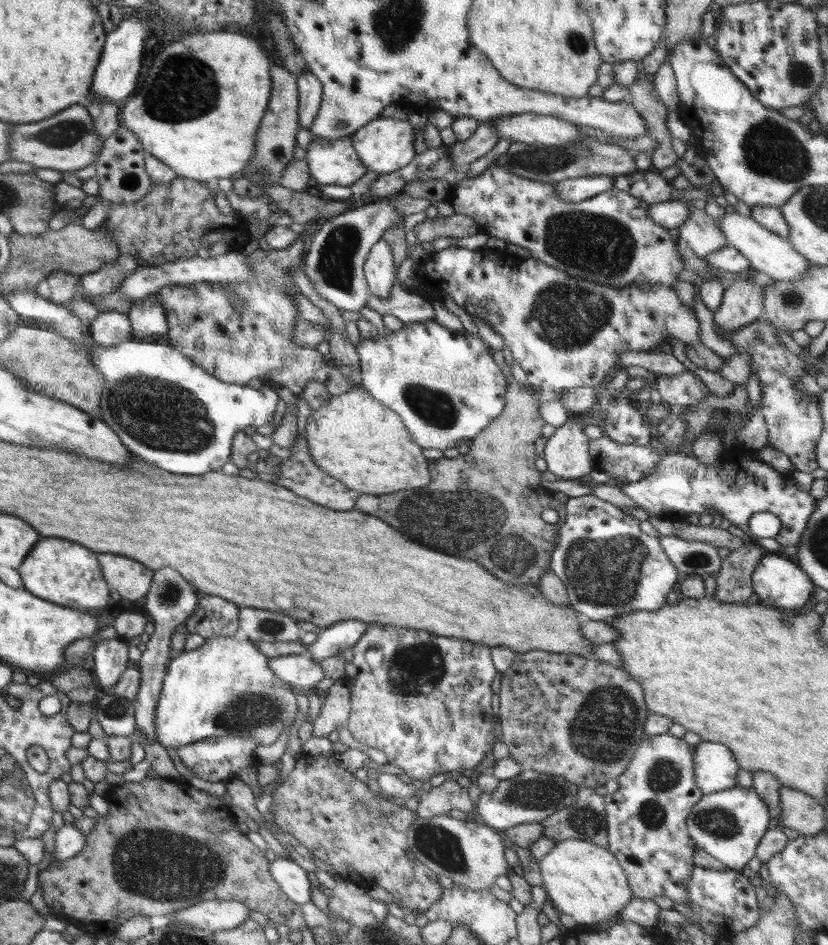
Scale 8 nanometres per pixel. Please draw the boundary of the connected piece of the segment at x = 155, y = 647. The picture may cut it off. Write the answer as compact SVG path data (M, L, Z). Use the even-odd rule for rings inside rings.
M172 568L155 570L149 591L146 594L146 602L144 602L144 608L152 618L155 630L150 636L150 641L147 643L142 658L138 662L142 682L134 701L136 727L141 730L143 737L149 741L157 742L154 724L155 708L159 701L160 692L162 692L167 665L172 660L170 648L172 636L176 633L176 628L194 613L200 596L201 594L190 586L190 583L182 578L176 570L172 570Z

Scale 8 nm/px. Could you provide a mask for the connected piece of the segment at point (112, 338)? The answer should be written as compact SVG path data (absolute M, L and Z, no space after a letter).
M118 311L99 313L90 324L91 338L105 347L132 340L132 327L127 314Z

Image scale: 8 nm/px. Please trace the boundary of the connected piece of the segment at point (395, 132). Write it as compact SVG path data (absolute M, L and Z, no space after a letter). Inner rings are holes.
M380 116L361 126L352 135L352 147L354 147L354 151L356 151L362 164L366 165L366 169L376 172L380 176L403 168L414 160L414 156L416 156L415 139L414 129L408 120L402 121Z

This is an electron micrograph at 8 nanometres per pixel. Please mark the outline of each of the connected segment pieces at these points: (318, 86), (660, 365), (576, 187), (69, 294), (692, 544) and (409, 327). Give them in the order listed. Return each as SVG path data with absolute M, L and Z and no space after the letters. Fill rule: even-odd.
M309 70L297 76L297 89L299 90L298 123L300 128L309 129L321 105L323 86Z
M626 351L620 353L616 364L622 366L642 366L652 375L675 375L688 371L674 355L662 351Z
M593 175L562 180L554 184L558 197L570 203L583 203L584 200L606 192L614 186L614 175Z
M66 271L52 272L34 288L34 292L51 300L54 304L68 305L74 296L76 276Z
M676 535L658 538L669 561L679 572L679 580L698 575L705 578L716 576L723 559L718 555L718 548L713 544L698 540L686 540Z
M434 320L409 322L404 324L401 329L392 332L381 332L377 337L362 339L355 346L359 362L361 363L361 386L364 387L376 400L379 400L385 407L390 408L403 421L408 429L412 440L422 446L422 448L439 448L442 451L451 448L457 448L464 440L470 440L476 436L483 428L486 428L492 420L497 420L502 414L505 405L505 392L507 389L507 379L500 367L496 365L492 355L493 350L488 350L488 344L478 337L474 337L468 331L463 329L460 333L451 332L444 326L436 323Z

